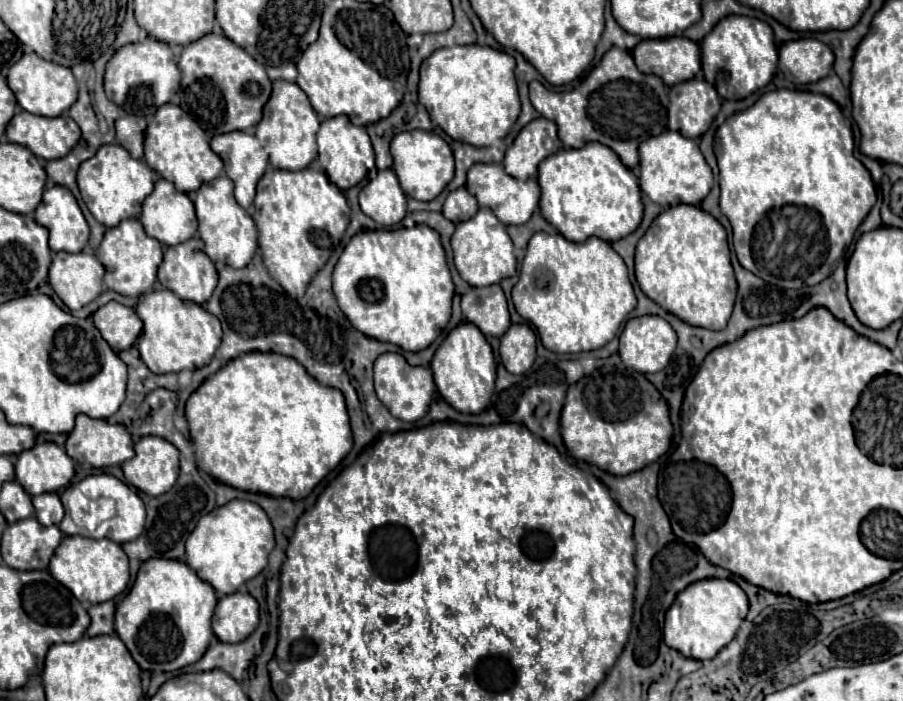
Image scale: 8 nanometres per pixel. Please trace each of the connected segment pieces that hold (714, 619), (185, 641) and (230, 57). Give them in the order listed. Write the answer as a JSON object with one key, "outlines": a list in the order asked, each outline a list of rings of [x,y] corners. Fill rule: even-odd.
{"outlines":[[[[702,579],[680,591],[670,605],[670,611],[666,611],[664,641],[668,647],[680,651],[684,657],[698,661],[712,659],[734,639],[746,613],[748,597],[738,583],[730,579]]],[[[148,559],[140,567],[130,593],[116,607],[116,623],[114,623],[116,635],[122,639],[122,643],[126,643],[134,661],[142,669],[146,669],[146,671],[182,669],[190,663],[196,663],[204,655],[204,651],[214,635],[210,621],[214,615],[216,601],[218,599],[216,599],[214,589],[208,583],[202,583],[202,579],[198,579],[198,575],[194,575],[194,571],[184,561]]],[[[208,33],[186,45],[180,55],[178,69],[182,73],[180,107],[206,133],[220,135],[236,129],[248,131],[260,121],[262,107],[272,91],[272,81],[264,67],[226,35]]]]}

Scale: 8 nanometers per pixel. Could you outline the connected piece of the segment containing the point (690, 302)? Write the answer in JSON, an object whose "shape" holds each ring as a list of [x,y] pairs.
{"shape":[[[680,203],[662,211],[636,245],[636,281],[650,299],[688,325],[724,329],[736,299],[726,229],[696,205]]]}

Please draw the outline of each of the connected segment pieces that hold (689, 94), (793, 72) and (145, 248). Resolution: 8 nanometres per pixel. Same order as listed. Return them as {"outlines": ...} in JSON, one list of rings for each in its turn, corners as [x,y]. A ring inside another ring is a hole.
{"outlines":[[[[702,77],[678,83],[670,89],[668,129],[678,131],[690,139],[706,133],[720,111],[720,97]]],[[[794,39],[780,45],[780,71],[796,85],[826,77],[834,63],[830,47],[818,39]]],[[[124,219],[118,227],[112,227],[104,233],[96,257],[106,269],[102,279],[107,289],[112,289],[120,295],[138,297],[150,291],[156,281],[156,269],[162,263],[162,245],[154,237],[146,235],[138,219]]]]}

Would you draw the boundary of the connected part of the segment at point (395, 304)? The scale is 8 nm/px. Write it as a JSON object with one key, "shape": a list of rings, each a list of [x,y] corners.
{"shape":[[[418,225],[412,229],[400,227],[390,231],[362,231],[344,247],[332,275],[334,295],[340,309],[350,319],[352,327],[366,337],[400,345],[406,351],[426,349],[446,327],[454,297],[454,283],[446,265],[446,255],[440,237],[434,229]]]}

